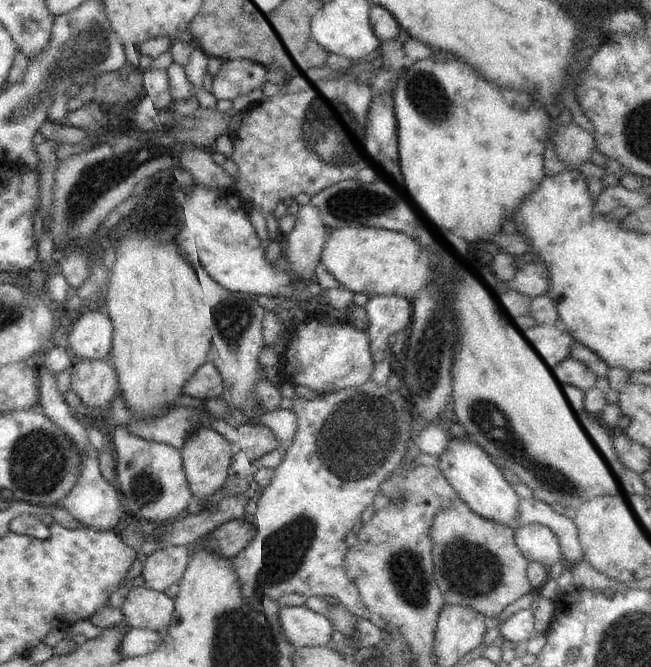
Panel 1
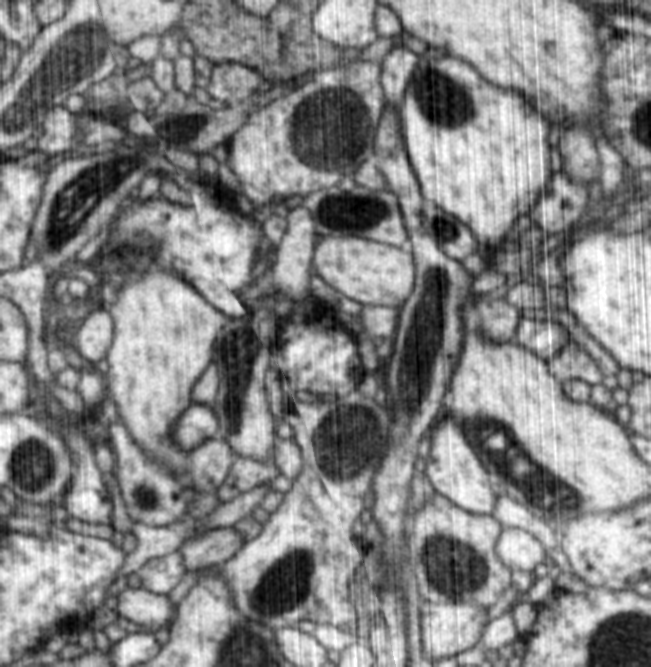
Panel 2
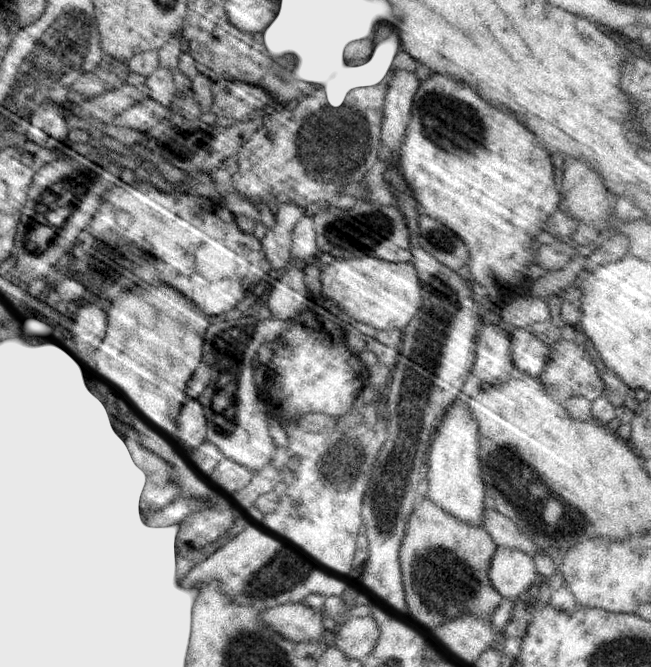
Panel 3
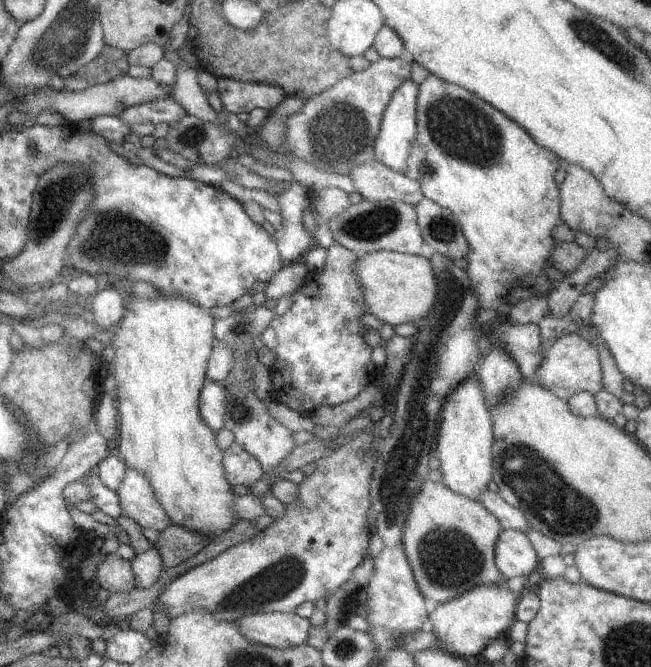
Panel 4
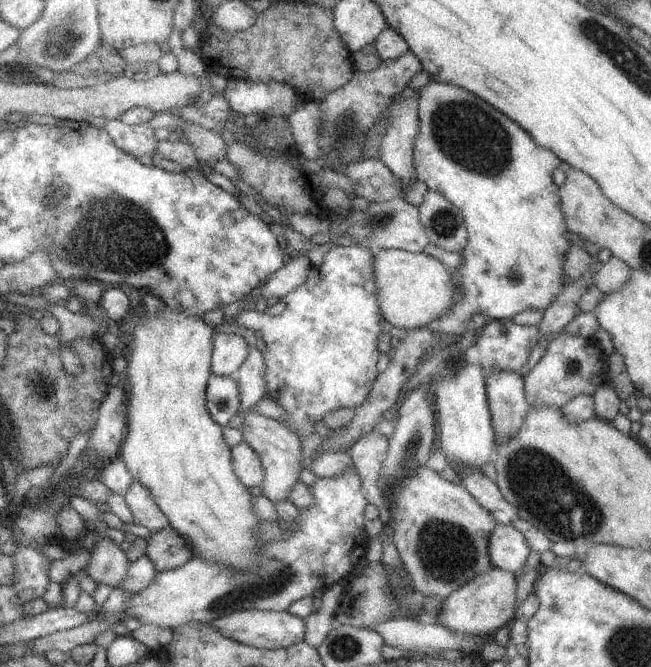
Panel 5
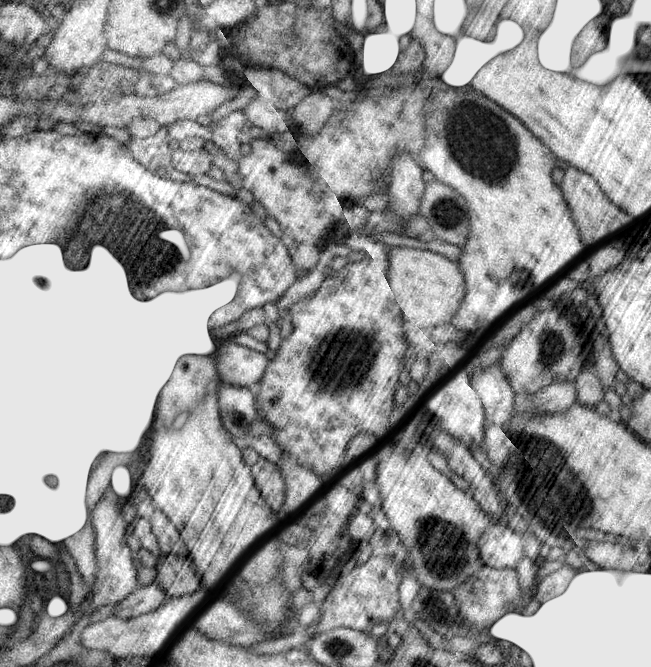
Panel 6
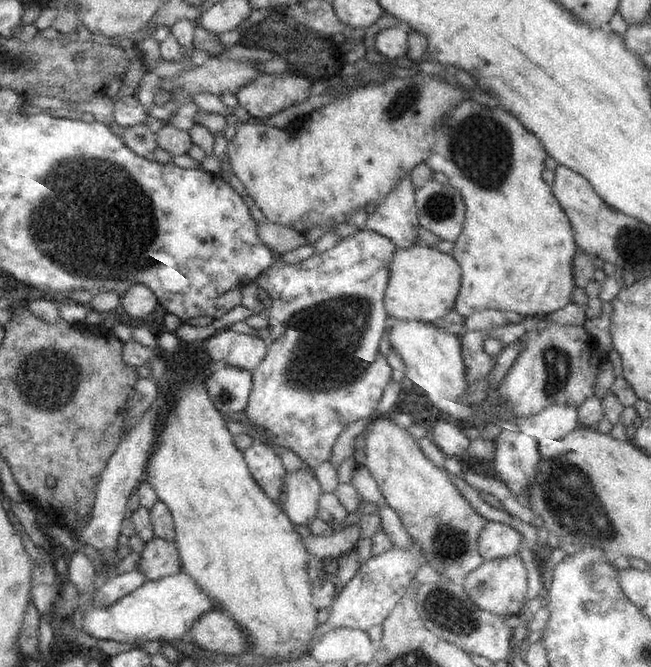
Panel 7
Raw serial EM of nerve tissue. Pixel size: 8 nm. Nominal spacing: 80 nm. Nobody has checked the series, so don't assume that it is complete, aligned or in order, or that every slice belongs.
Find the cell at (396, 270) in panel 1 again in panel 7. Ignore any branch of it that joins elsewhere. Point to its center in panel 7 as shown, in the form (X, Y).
(423, 284)

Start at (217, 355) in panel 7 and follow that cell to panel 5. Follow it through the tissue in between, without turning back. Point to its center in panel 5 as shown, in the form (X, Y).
(228, 351)

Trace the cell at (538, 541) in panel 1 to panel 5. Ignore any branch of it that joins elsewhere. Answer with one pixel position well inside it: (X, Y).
(507, 551)

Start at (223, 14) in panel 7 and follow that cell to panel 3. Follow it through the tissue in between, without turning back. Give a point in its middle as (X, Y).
(248, 12)

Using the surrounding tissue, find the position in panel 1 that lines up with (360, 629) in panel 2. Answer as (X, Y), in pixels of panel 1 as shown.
(362, 600)

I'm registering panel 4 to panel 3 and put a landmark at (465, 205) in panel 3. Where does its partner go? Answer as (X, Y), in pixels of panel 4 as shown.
(469, 200)

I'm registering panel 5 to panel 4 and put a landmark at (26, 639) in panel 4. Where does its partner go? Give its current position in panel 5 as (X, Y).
(26, 639)

